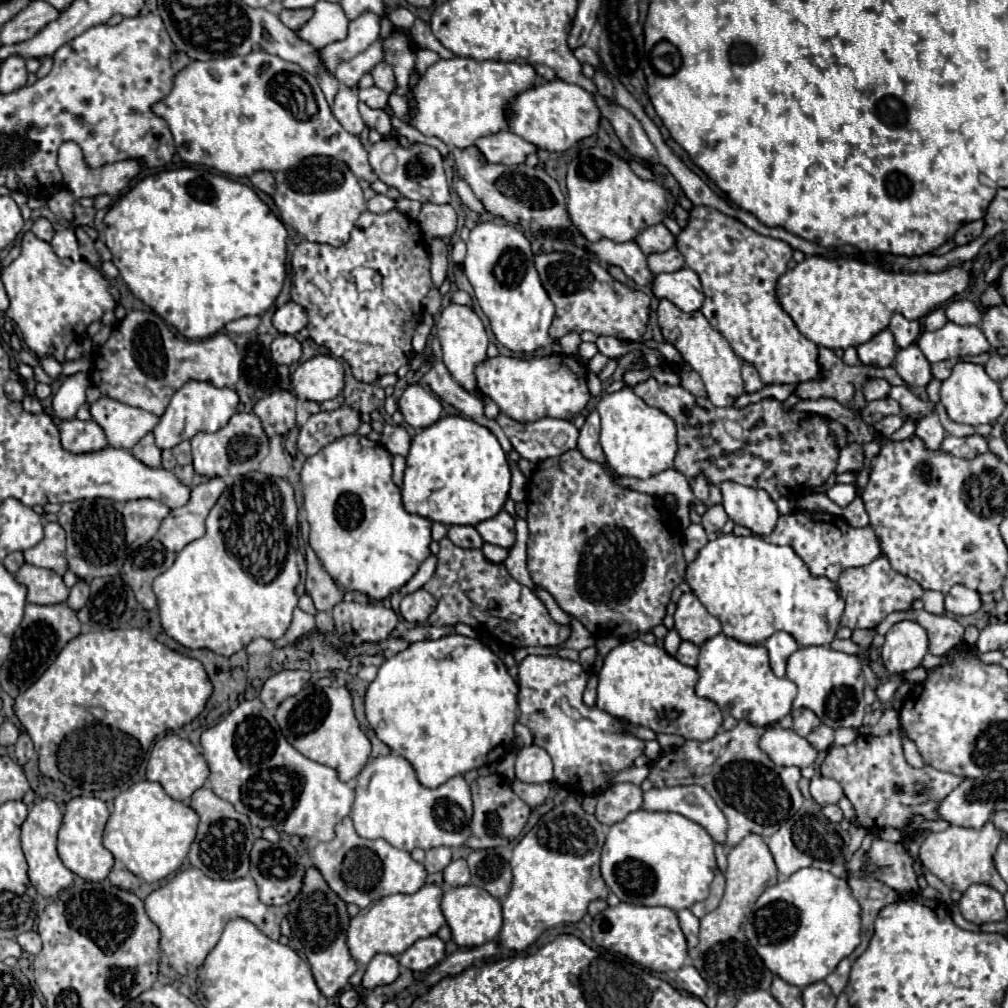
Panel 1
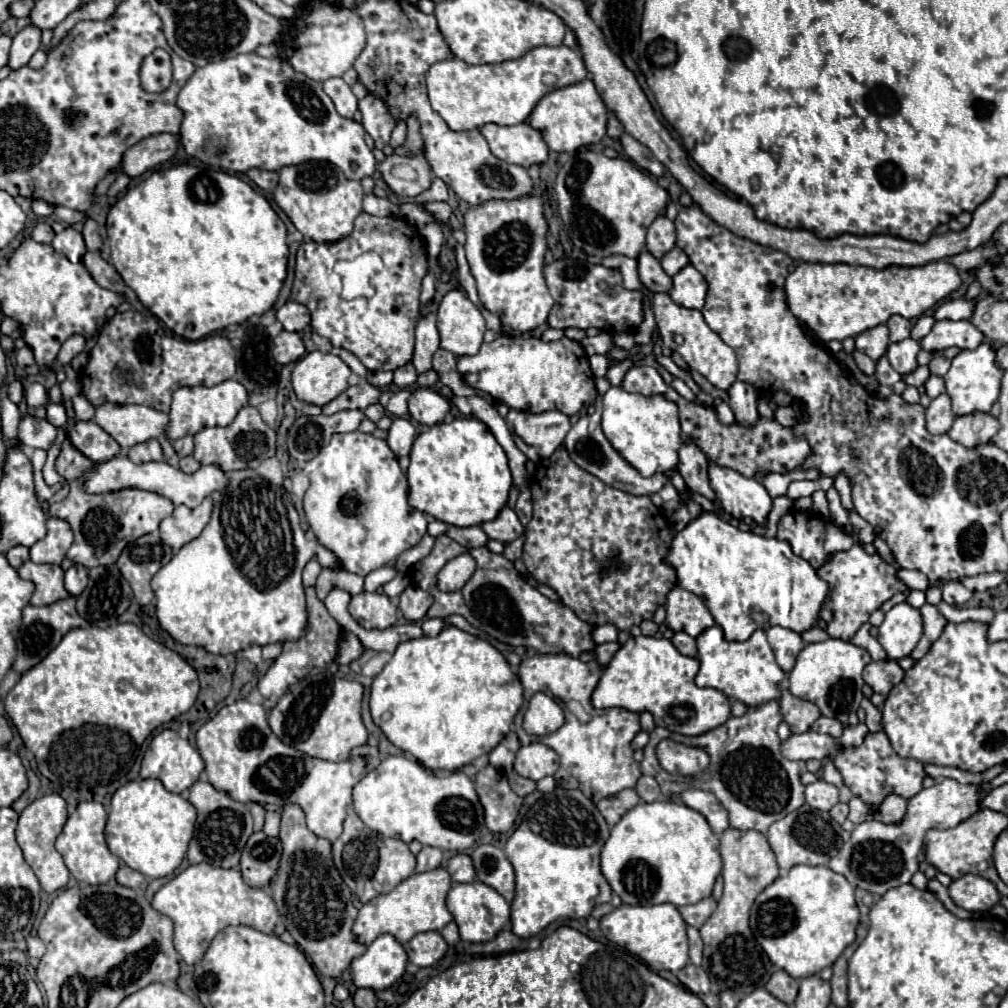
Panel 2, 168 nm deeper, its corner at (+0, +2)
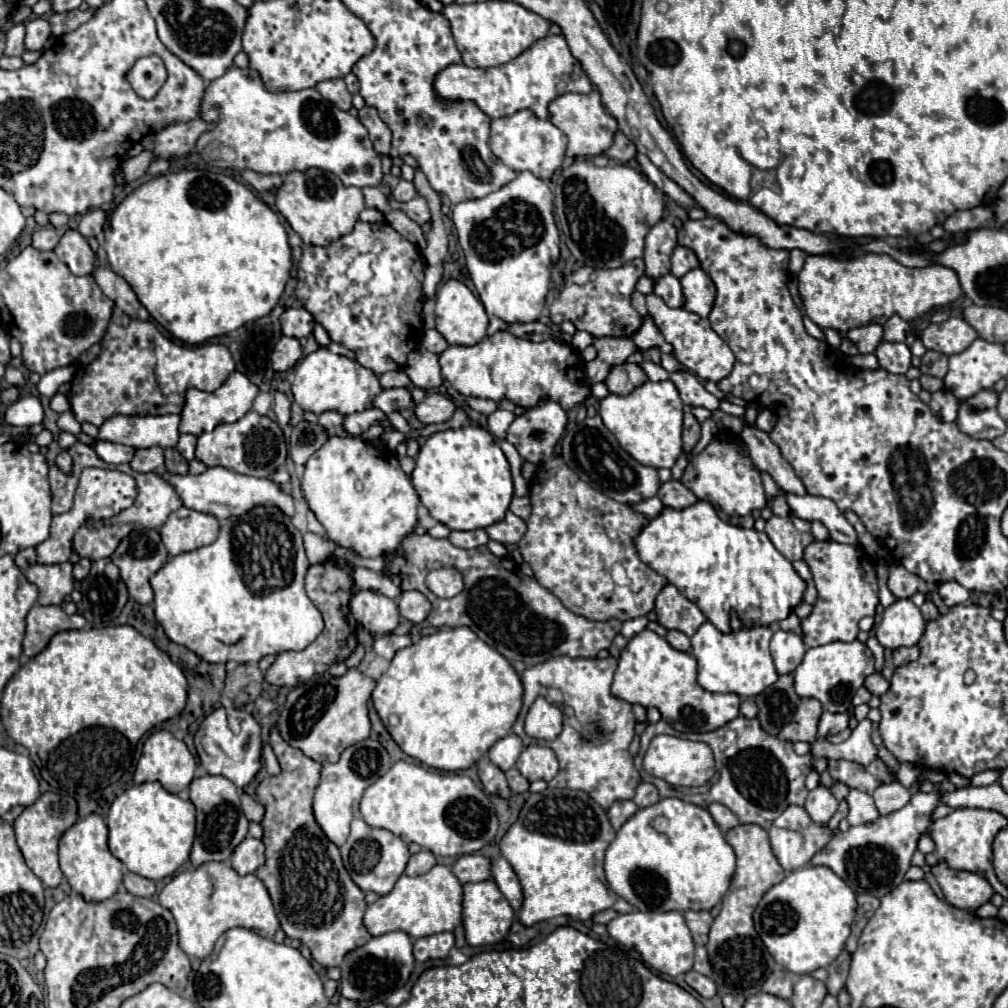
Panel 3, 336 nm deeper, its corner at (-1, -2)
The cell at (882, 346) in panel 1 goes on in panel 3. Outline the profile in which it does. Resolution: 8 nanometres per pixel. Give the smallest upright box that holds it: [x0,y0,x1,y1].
[846,324,884,354]

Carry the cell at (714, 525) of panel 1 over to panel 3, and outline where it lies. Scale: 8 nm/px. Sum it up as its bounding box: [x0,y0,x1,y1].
[658,480,698,508]

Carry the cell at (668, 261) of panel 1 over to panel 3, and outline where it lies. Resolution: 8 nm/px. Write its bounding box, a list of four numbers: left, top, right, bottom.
[670,246,700,278]

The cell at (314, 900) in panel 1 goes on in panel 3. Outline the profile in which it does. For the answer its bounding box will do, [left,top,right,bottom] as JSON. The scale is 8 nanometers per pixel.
[254,724,372,966]

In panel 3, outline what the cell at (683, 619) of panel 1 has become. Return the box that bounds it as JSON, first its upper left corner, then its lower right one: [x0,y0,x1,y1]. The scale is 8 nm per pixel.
[654,584,706,636]

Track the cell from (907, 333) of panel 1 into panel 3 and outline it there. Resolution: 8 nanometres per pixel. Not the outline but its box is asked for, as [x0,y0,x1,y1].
[884,316,912,342]

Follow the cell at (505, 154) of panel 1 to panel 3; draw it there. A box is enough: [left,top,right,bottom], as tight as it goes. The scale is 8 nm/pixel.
[490,110,566,178]

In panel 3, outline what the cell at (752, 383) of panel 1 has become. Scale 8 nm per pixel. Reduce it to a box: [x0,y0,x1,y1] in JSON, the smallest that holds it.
[740,424,806,496]

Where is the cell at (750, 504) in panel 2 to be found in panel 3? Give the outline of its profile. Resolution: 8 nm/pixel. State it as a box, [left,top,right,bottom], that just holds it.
[680,434,766,516]

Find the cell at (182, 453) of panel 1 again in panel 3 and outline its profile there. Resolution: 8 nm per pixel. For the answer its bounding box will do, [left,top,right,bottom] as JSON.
[178,434,196,462]

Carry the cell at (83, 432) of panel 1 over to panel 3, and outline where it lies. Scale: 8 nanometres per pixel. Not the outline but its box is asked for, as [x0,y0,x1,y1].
[92,440,136,464]

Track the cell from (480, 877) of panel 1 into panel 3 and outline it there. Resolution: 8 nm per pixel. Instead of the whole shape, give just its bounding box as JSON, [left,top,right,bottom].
[492,858,524,912]

